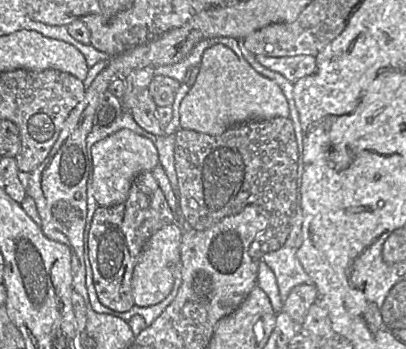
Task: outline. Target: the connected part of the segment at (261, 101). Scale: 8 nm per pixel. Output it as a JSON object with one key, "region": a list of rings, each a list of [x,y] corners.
{"region":[[[215,44],[205,49],[198,67],[198,75],[179,107],[181,129],[218,136],[236,124],[276,117],[289,118],[289,103],[281,88],[274,81],[255,71],[243,57],[239,57],[230,48]]]}

